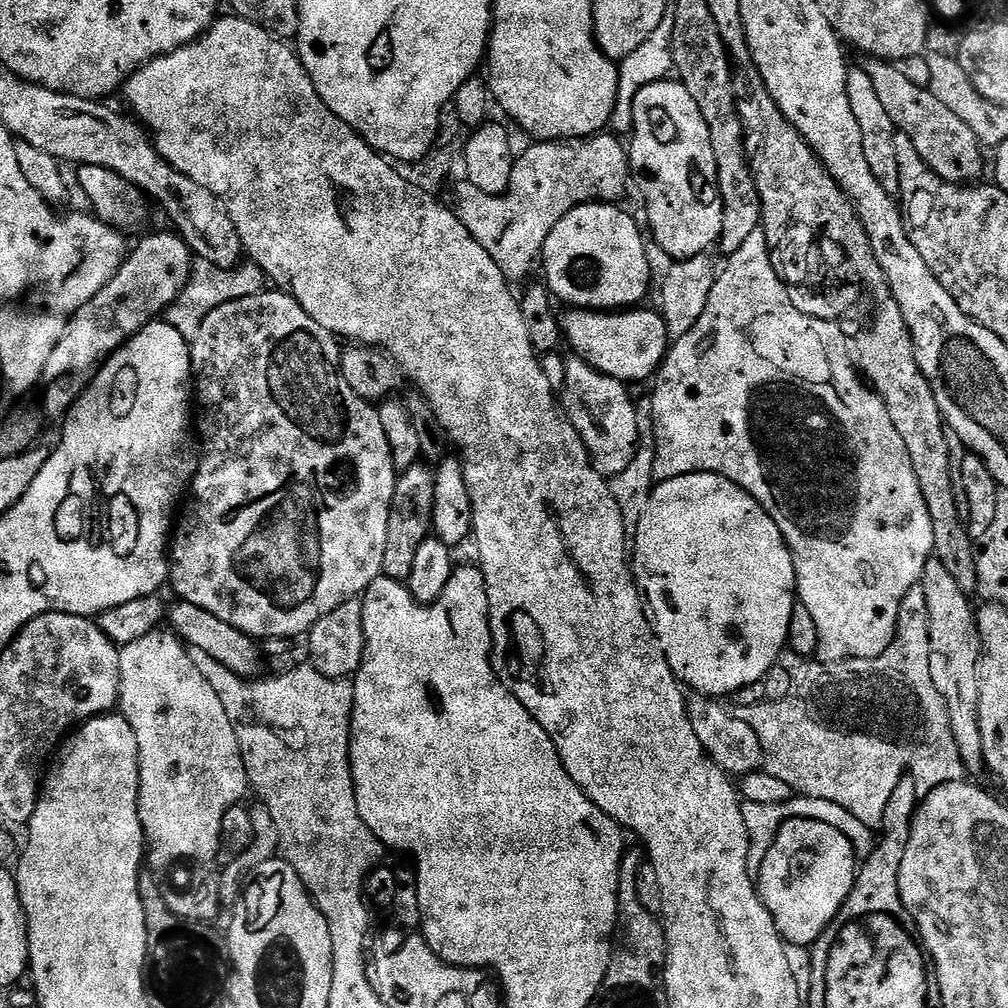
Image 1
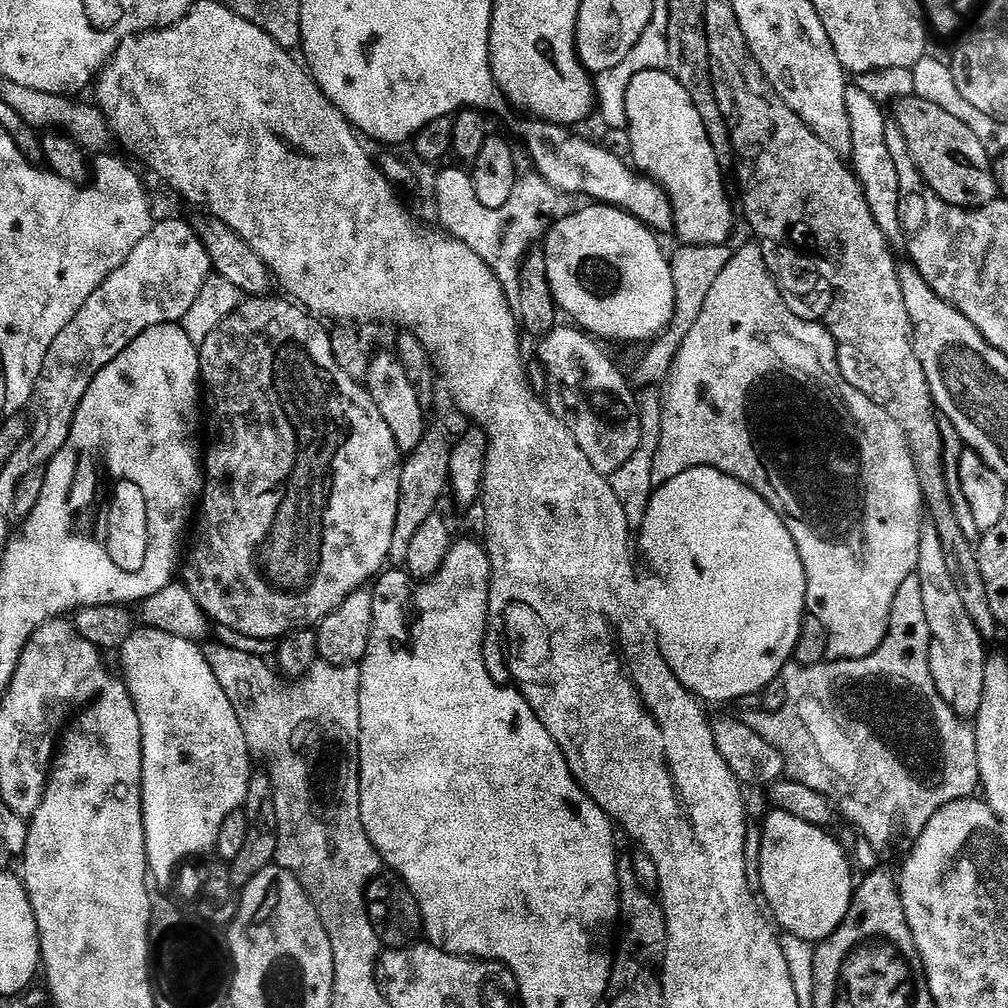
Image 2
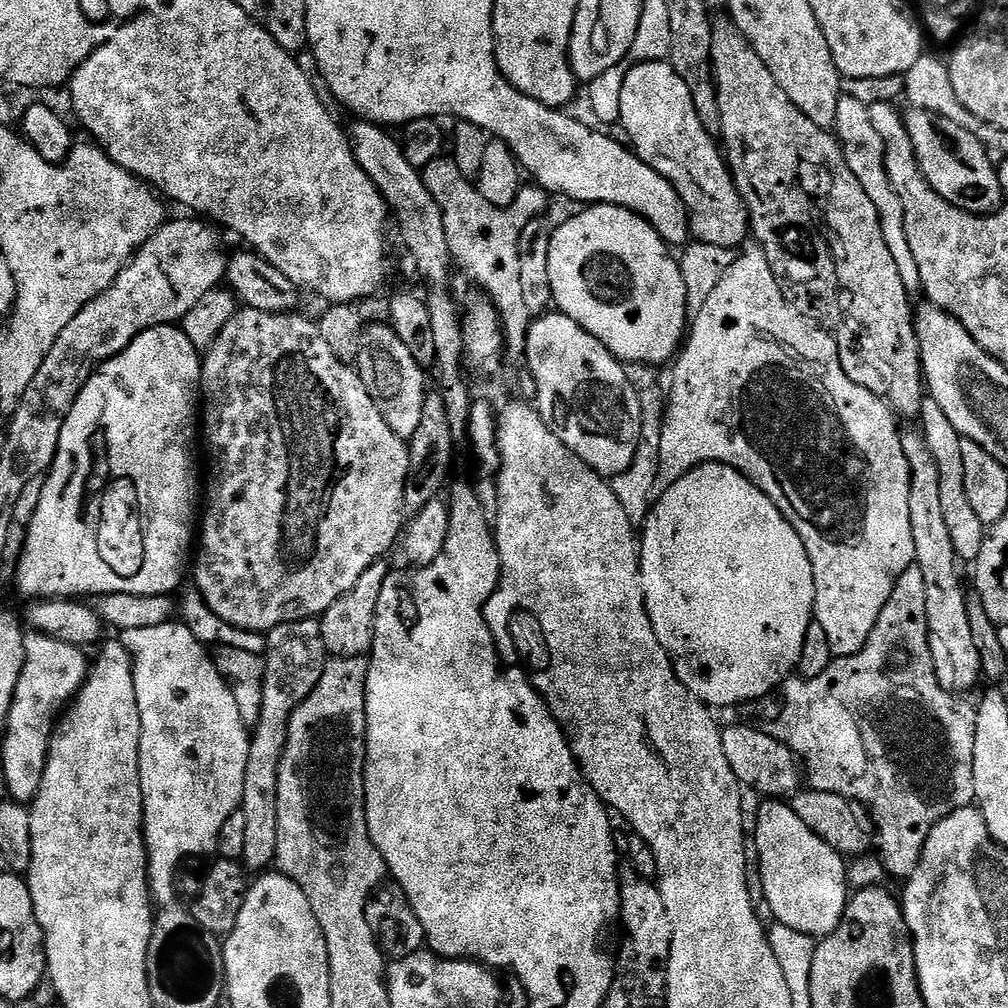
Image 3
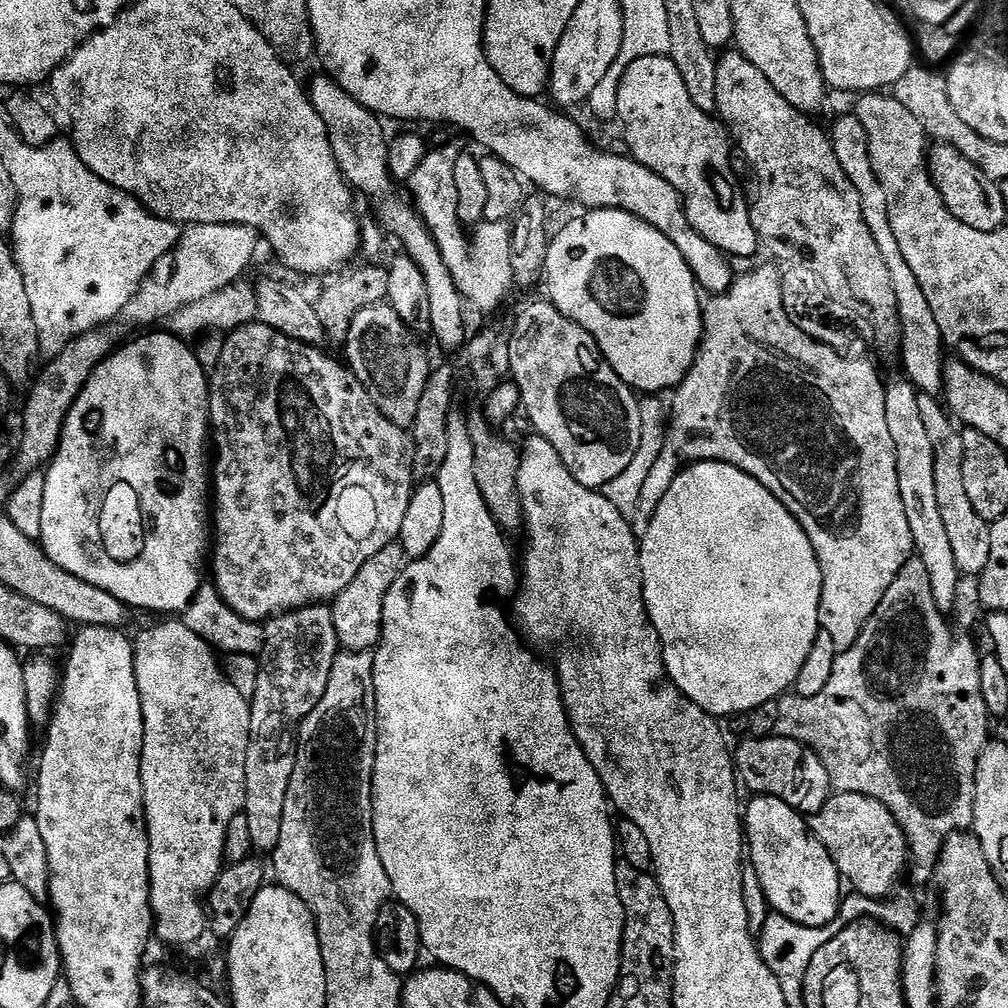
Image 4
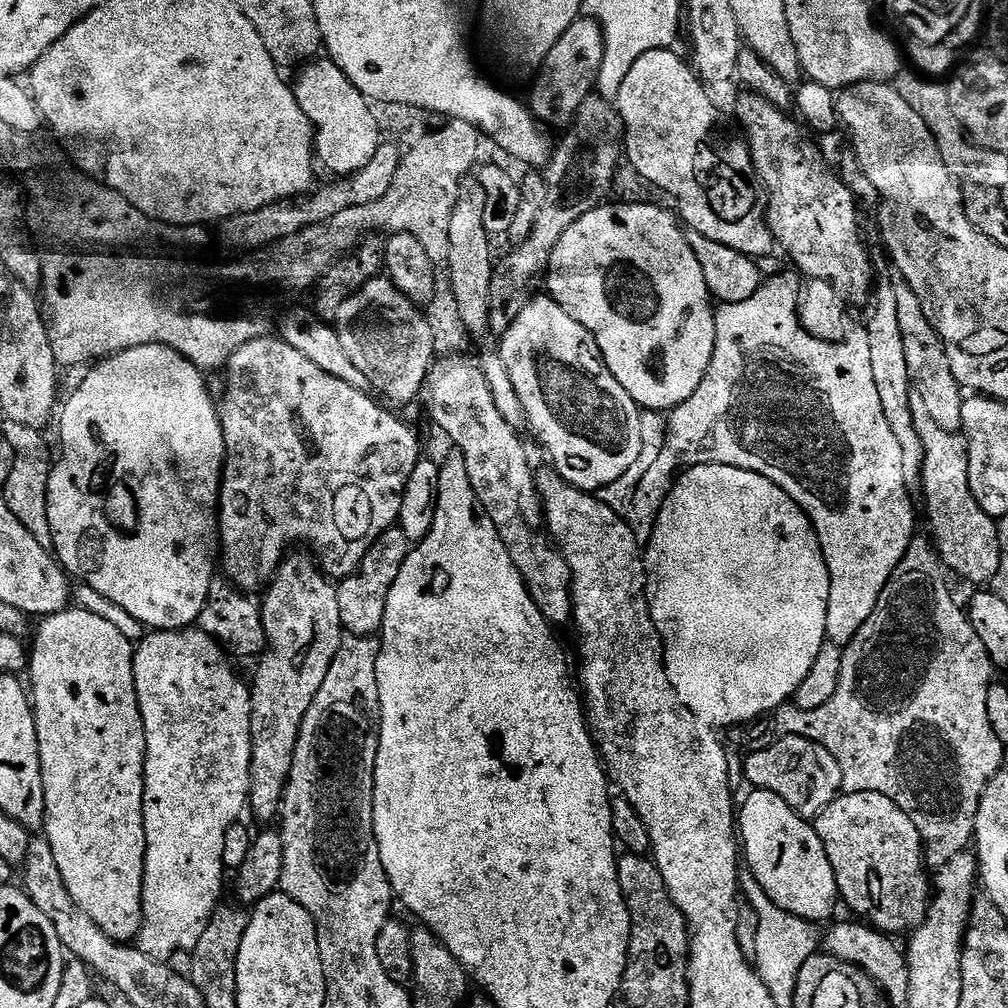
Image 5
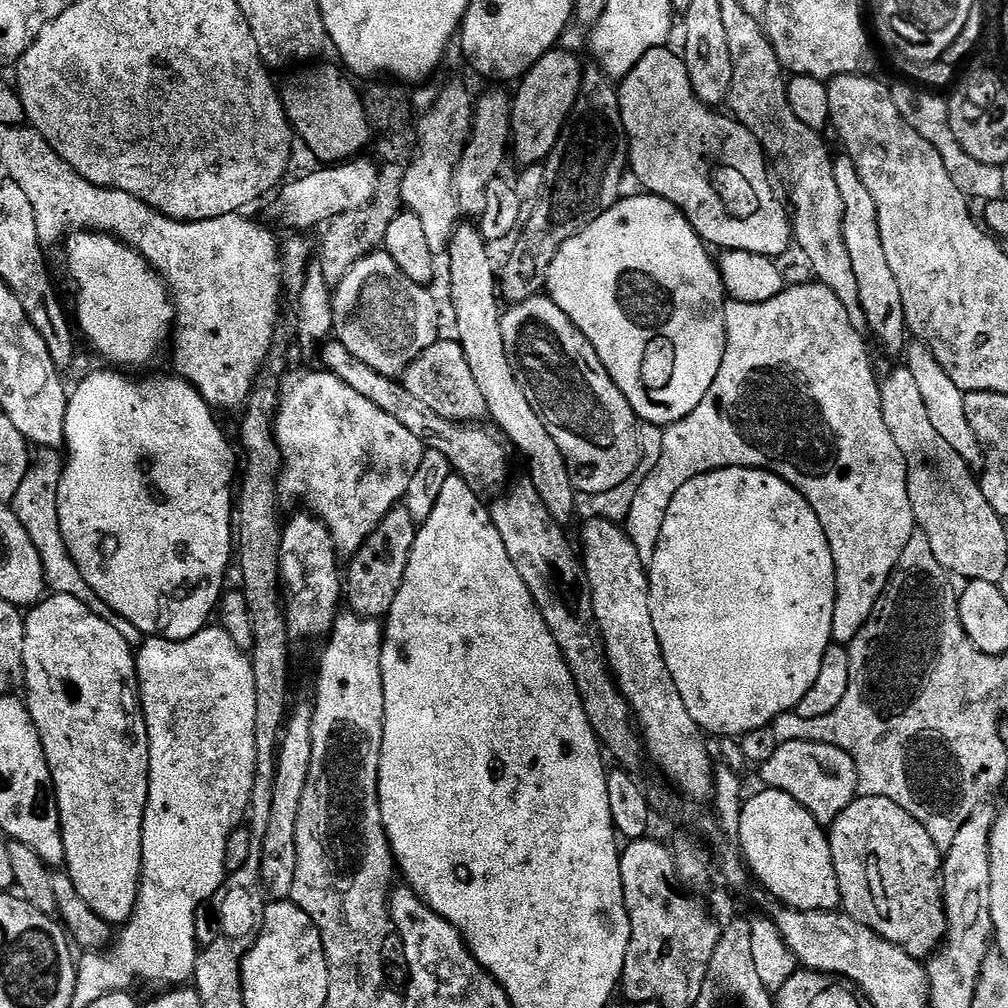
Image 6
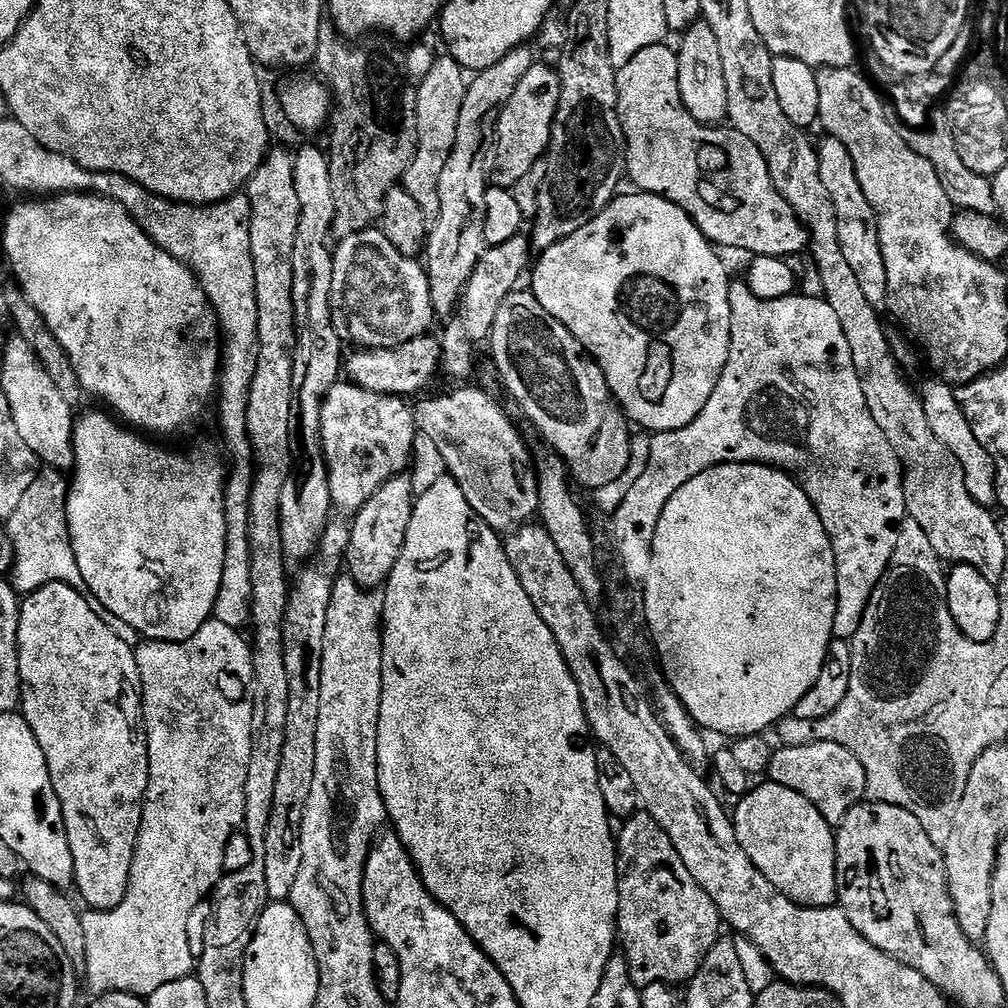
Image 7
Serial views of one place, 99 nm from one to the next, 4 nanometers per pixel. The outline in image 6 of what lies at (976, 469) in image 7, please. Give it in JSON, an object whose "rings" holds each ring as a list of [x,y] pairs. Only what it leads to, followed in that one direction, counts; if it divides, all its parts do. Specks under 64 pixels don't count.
{"rings":[[[909,343],[906,348],[906,355],[908,354],[906,366],[910,370],[910,374],[914,374],[914,382],[918,385],[918,391],[922,393],[922,402],[926,405],[926,414],[930,416],[931,425],[934,426],[934,430],[938,430],[938,434],[946,442],[946,446],[950,446],[950,450],[954,450],[954,454],[958,454],[969,466],[979,465],[982,457],[978,438],[974,438],[974,430],[970,430],[970,422],[966,422],[965,393],[961,392],[958,386],[954,386],[954,382],[950,382],[950,374],[946,374],[946,370],[942,370],[942,366],[938,366],[938,362],[927,344],[912,343]]]}

